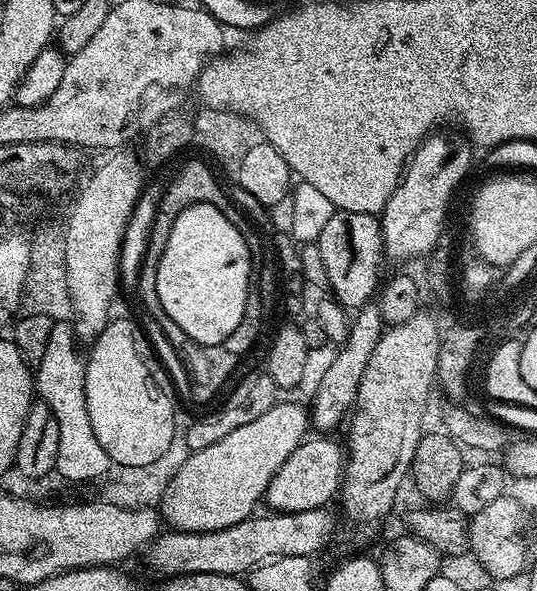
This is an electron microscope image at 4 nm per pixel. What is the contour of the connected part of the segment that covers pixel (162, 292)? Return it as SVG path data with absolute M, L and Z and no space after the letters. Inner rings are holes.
M194 204L182 210L174 219L169 241L158 262L158 298L166 314L170 314L170 318L174 318L174 322L178 322L178 326L190 334L190 338L203 344L223 344L226 338L230 338L230 334L234 334L238 322L242 322L253 270L254 263L247 242L230 219L210 204Z

